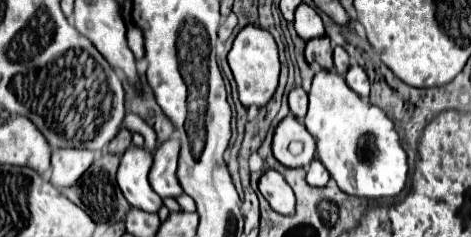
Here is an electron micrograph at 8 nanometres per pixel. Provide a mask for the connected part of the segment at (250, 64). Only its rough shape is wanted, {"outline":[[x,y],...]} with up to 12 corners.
{"outline":[[244,27],[228,53],[238,99],[264,107],[280,75],[274,37]]}

